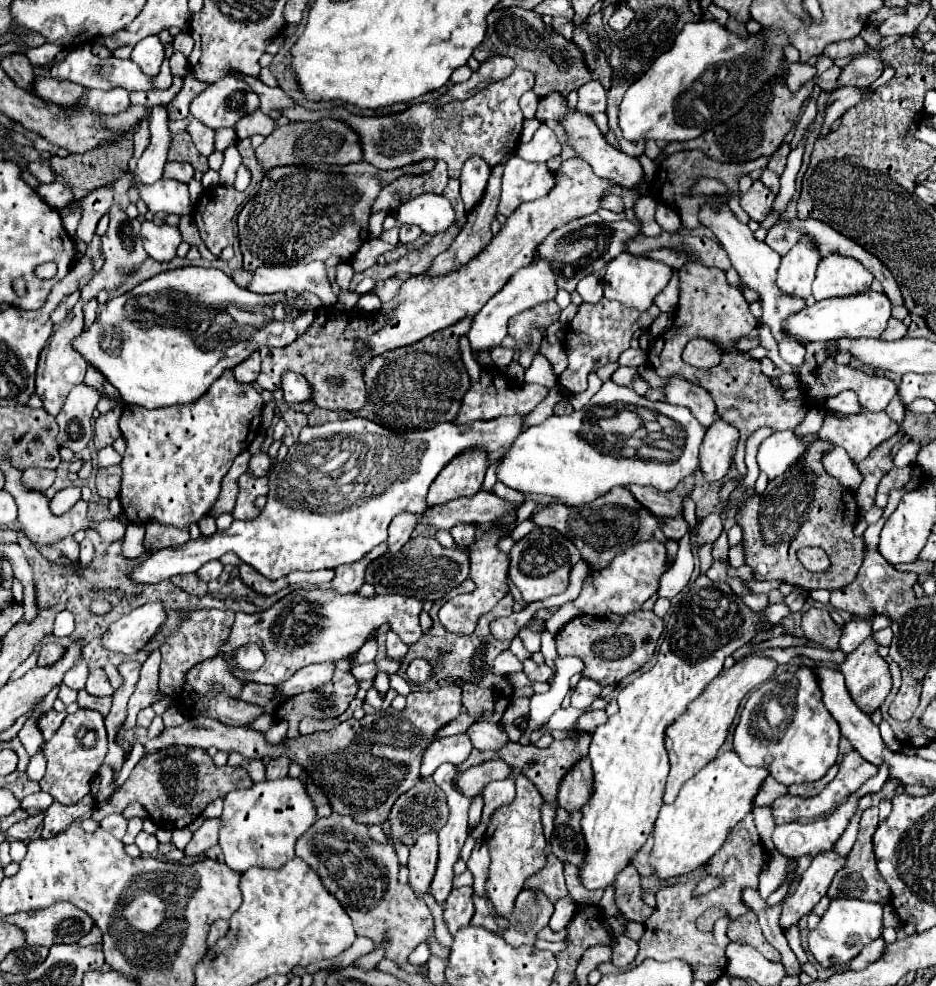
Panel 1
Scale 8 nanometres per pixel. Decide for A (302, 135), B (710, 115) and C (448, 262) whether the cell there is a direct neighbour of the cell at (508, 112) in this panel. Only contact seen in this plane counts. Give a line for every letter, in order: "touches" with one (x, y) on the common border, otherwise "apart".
A: touches (340, 120)
B: apart
C: touches (503, 158)

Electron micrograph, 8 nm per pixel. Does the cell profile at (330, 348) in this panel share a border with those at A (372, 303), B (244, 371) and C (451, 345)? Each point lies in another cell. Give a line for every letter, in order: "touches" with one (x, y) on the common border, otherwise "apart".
A: touches (365, 312)
B: touches (260, 364)
C: touches (365, 395)

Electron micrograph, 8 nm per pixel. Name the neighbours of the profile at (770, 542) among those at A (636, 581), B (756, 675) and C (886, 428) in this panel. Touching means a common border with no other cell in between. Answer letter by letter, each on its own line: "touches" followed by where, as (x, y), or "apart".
A: apart
B: apart
C: touches (826, 441)

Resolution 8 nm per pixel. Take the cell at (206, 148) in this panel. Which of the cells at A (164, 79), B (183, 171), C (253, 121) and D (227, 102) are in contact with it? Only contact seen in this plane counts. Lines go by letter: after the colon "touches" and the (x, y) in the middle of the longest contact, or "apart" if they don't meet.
A: apart
B: apart
C: apart
D: touches (204, 123)

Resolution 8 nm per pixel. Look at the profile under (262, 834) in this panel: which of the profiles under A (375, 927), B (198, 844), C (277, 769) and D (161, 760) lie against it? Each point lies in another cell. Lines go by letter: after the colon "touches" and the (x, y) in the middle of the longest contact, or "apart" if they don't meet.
A: touches (302, 834)
B: touches (218, 830)
C: touches (276, 778)
D: touches (238, 788)

